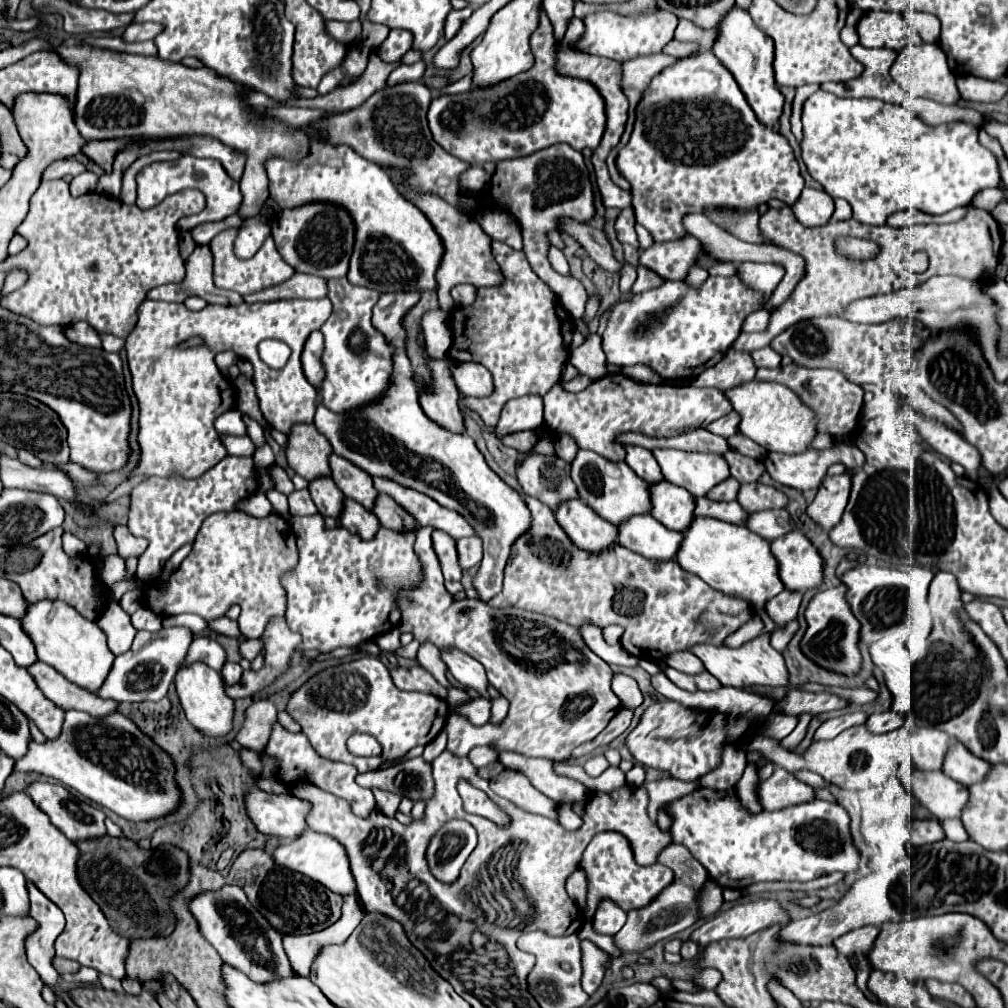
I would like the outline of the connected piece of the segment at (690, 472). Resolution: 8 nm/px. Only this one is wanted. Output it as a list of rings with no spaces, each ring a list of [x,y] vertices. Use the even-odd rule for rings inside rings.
[[[655,448],[653,456],[667,482],[685,488],[693,496],[705,496],[715,484],[729,478],[729,466],[719,454],[699,454]]]

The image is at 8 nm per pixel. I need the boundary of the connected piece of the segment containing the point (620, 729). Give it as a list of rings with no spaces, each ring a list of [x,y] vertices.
[[[623,708],[621,712],[617,712],[617,714],[613,716],[613,720],[607,724],[607,728],[605,728],[597,738],[593,738],[591,742],[585,742],[585,744],[581,744],[579,748],[575,748],[573,758],[591,754],[591,752],[595,752],[595,750],[607,746],[609,742],[613,742],[619,734],[623,734],[623,732],[629,728],[631,718],[633,718],[633,714],[631,714],[631,710],[627,710],[627,708]]]

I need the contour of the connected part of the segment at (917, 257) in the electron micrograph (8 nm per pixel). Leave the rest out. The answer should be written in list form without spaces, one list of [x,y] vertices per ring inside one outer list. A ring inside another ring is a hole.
[[[915,252],[911,262],[909,262],[909,270],[911,272],[925,272],[929,266],[929,260],[927,260],[927,252]]]

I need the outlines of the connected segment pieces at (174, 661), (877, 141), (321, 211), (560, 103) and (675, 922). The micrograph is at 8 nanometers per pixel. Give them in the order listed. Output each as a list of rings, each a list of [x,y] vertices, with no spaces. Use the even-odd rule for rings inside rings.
[[[185,626],[163,628],[161,632],[145,632],[139,630],[129,652],[115,658],[115,664],[105,678],[105,684],[95,692],[105,700],[117,702],[145,702],[145,700],[161,700],[167,694],[169,684],[173,682],[175,672],[185,660],[185,652],[193,642],[195,634]]]
[[[817,90],[813,96],[807,98],[807,102],[803,104],[803,140],[801,140],[801,158],[809,170],[809,174],[823,186],[823,190],[831,196],[831,198],[843,198],[851,204],[853,208],[853,218],[863,222],[863,224],[871,224],[871,226],[881,226],[885,224],[887,216],[891,216],[893,212],[899,212],[899,210],[911,210],[911,208],[917,208],[921,212],[927,212],[927,214],[945,214],[957,206],[969,206],[973,196],[983,190],[983,188],[995,188],[1001,180],[999,176],[999,170],[997,170],[997,160],[995,156],[983,148],[979,142],[977,142],[977,128],[971,126],[971,124],[965,124],[965,122],[951,122],[951,124],[941,124],[941,126],[927,126],[917,114],[905,110],[903,106],[897,106],[897,104],[887,104],[887,102],[881,102],[881,100],[871,100],[871,98],[839,98],[839,96],[833,96],[831,92],[825,92],[825,90]]]
[[[307,204],[291,210],[281,210],[273,220],[273,242],[282,258],[295,270],[321,278],[343,278],[349,270],[355,226],[343,208],[331,204]]]
[[[541,12],[539,26],[531,36],[531,50],[535,66],[529,72],[493,88],[473,88],[467,94],[433,98],[427,122],[441,148],[475,166],[529,156],[559,142],[567,142],[577,150],[597,148],[605,132],[605,102],[593,84],[555,72],[555,38],[545,12]]]
[[[671,844],[659,854],[659,862],[669,866],[675,872],[675,880],[665,892],[661,892],[647,908],[631,910],[627,916],[625,926],[615,934],[615,942],[621,948],[621,952],[643,952],[651,948],[655,942],[675,936],[677,932],[689,928],[697,922],[697,896],[701,896],[701,888],[707,882],[705,870],[693,862],[693,856],[687,852],[683,844]],[[683,878],[683,884],[681,884]]]

